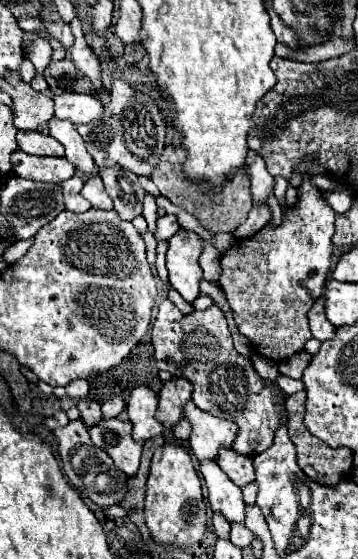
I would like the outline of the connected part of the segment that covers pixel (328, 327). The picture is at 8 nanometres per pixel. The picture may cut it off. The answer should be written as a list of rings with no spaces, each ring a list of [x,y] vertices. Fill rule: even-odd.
[[[324,297],[316,299],[316,303],[308,311],[308,319],[310,319],[312,337],[318,341],[326,341],[336,333],[336,327],[324,317]]]

